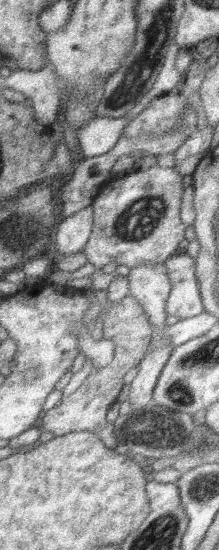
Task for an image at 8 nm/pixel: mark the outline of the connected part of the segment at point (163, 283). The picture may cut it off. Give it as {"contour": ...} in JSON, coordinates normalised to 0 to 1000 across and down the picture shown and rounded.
{"contour":[[[662,478],[580,500],[598,536],[662,558],[671,580],[699,591],[699,609],[735,609],[753,591],[753,555],[781,533],[781,518],[763,507],[753,482],[717,478]]]}

